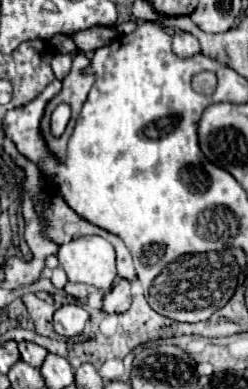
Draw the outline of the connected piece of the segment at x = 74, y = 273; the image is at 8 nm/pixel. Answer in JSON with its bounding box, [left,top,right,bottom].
[57,236,117,290]

